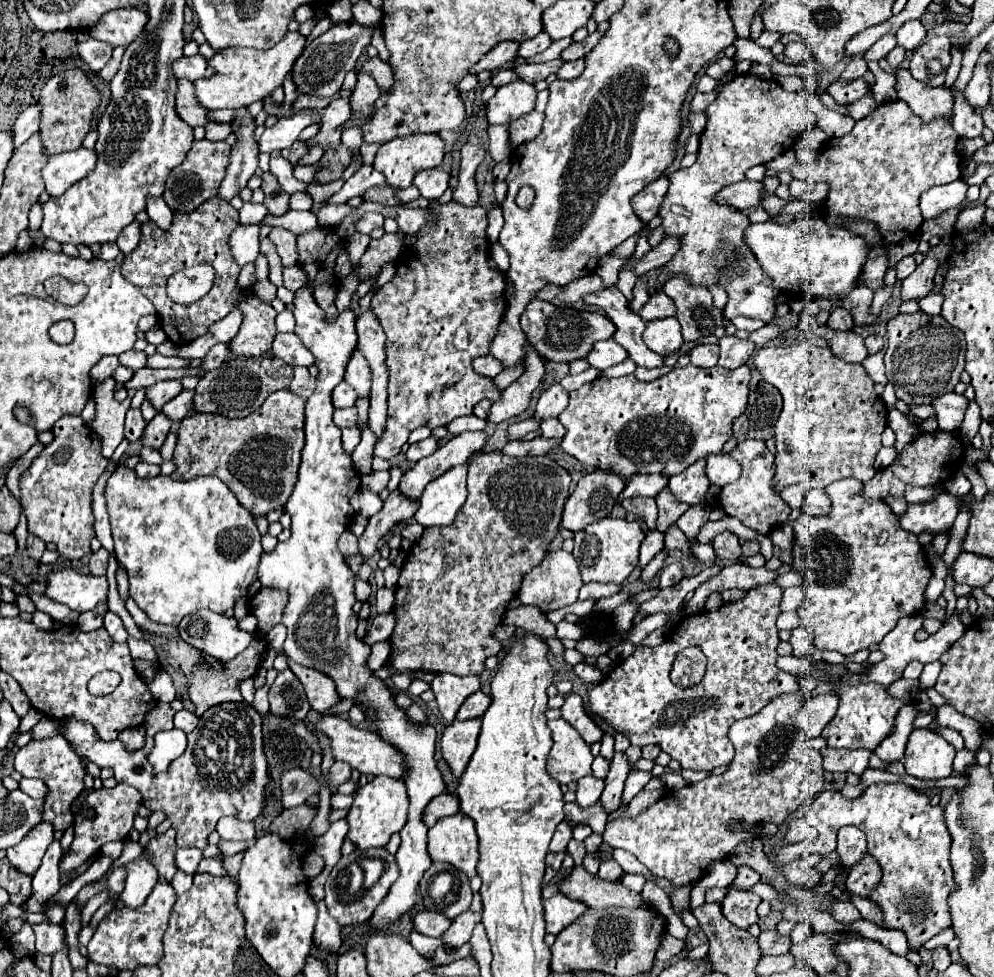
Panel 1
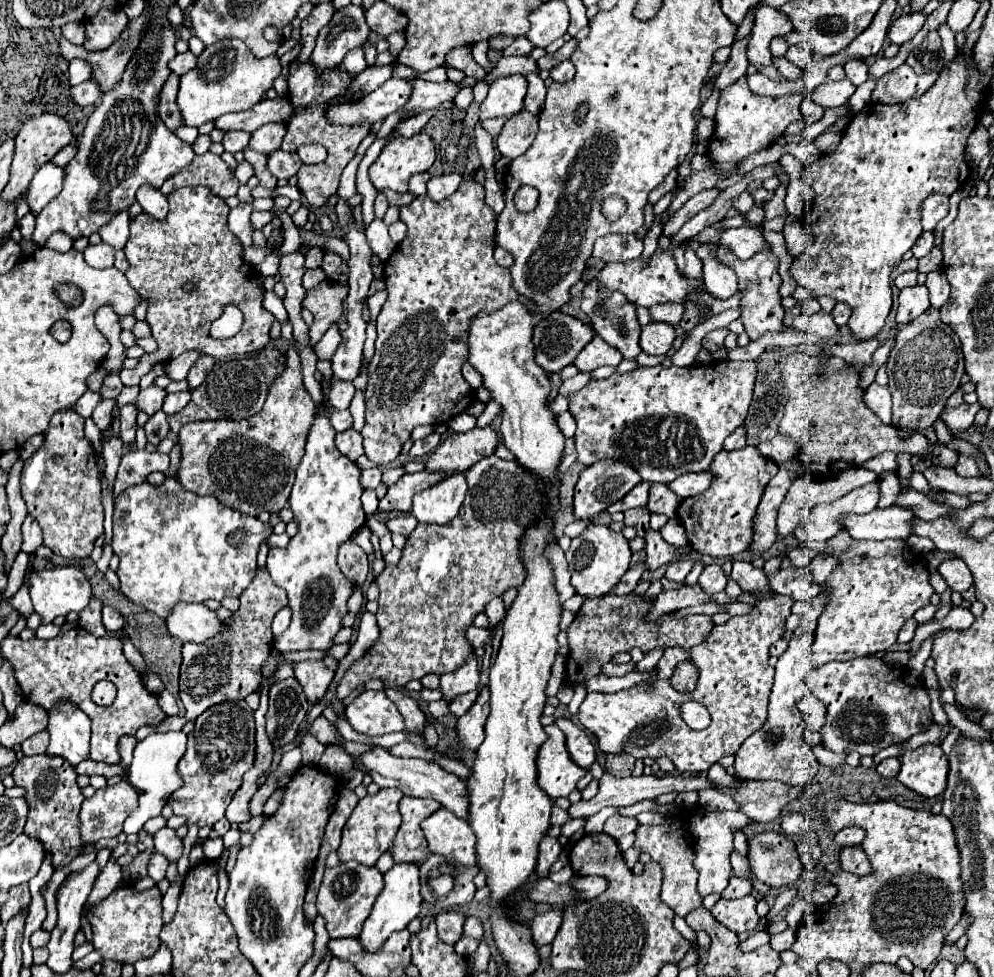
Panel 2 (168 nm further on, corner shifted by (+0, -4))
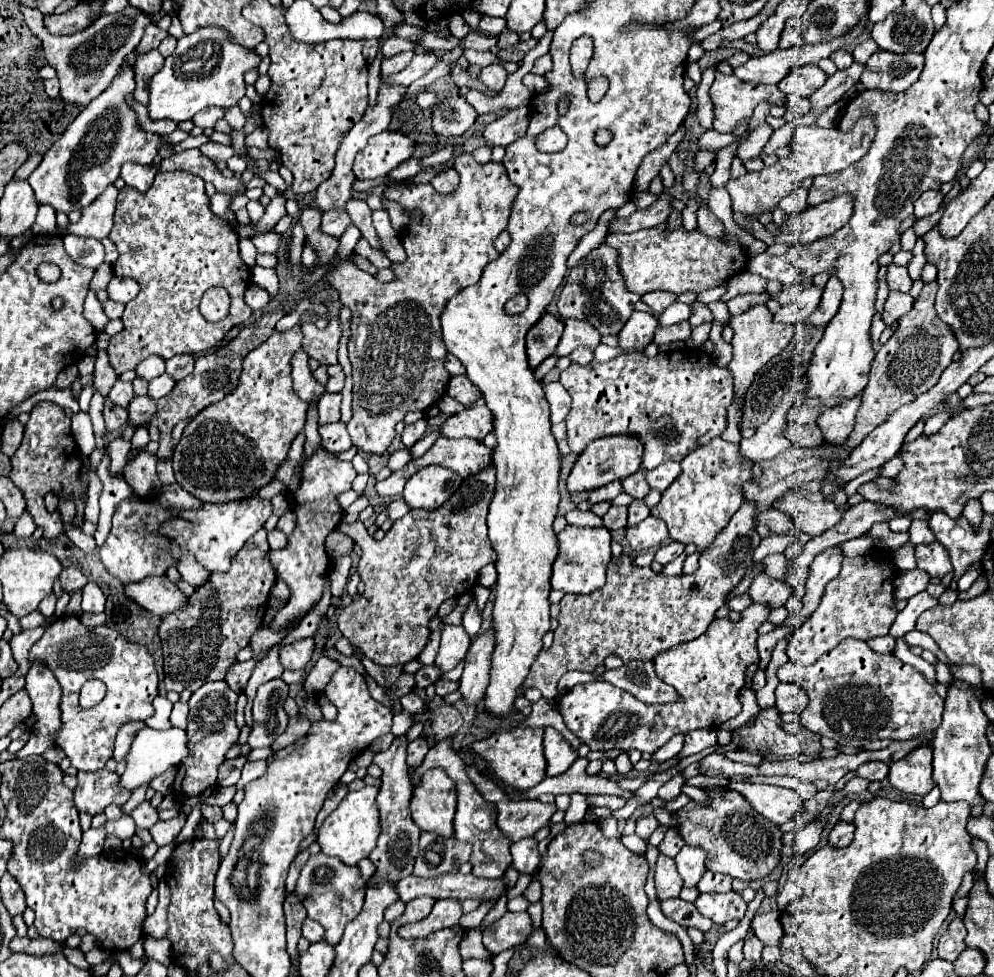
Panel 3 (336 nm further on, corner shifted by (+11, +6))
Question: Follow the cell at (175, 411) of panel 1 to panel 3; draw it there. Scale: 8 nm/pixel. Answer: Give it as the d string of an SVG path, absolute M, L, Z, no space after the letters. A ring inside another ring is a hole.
M161 374L149 382L149 396L153 400L159 400L159 398L167 396L167 392L171 392L173 386L175 386L175 380L169 374Z

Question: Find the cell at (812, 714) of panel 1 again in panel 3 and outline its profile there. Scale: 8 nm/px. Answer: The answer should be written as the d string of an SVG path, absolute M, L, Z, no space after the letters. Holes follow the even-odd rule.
M781 682L781 684L777 686L775 694L777 694L775 706L777 706L781 712L793 712L793 714L801 716L803 710L807 708L807 704L809 704L807 692L805 692L801 686L797 686L797 684L783 684L783 682Z

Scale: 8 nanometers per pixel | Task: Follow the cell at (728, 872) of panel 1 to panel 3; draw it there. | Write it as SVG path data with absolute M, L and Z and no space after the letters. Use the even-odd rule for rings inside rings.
M683 846L681 852L675 856L679 874L685 886L697 886L701 876L707 872L705 858L707 858L707 852L701 846Z

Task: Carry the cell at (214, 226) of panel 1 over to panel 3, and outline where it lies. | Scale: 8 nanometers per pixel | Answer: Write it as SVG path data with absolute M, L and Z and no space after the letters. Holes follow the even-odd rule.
M181 170L159 172L155 176L151 190L147 190L147 194L139 194L137 190L131 190L129 186L125 186L117 198L115 226L109 238L115 242L119 250L119 258L113 264L115 276L133 278L141 286L139 298L131 300L125 306L125 314L121 318L125 324L125 330L121 334L115 334L107 348L109 362L117 376L123 374L125 370L135 370L139 362L143 362L151 354L173 358L177 354L201 354L205 350L211 350L227 336L231 328L245 324L253 318L253 310L243 300L243 294L251 282L251 270L239 256L239 236L235 234L233 226L221 222L211 212L209 196L205 194L205 182L195 174L181 172ZM211 286L223 286L231 296L229 316L219 324L205 322L203 316L199 314L203 292Z

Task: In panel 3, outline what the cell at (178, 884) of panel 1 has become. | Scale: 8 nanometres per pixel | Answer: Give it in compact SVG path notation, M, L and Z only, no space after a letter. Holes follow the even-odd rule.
M179 814L179 818L173 818L173 820L167 820L167 822L157 822L149 832L153 836L153 842L157 844L159 848L175 842L177 834L181 832L185 824L185 816Z

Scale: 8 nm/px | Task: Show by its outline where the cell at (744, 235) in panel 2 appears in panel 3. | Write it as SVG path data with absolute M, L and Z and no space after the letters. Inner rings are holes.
M707 208L697 210L697 224L699 224L699 230L703 230L703 234L707 234L709 238L713 238L713 240L725 238L723 222L713 212L709 212Z

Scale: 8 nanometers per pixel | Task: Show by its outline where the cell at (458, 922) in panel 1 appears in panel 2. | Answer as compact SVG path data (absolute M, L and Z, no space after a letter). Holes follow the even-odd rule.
M468 916L468 918L466 918L464 936L472 936L472 938L476 938L476 940L480 940L480 938L484 936L484 928L482 928L480 918L476 918L476 916Z

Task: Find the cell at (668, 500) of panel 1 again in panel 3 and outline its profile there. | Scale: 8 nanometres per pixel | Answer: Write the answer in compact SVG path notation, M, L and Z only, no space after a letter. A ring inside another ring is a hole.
M641 470L635 472L635 474L631 474L631 476L627 476L627 478L623 478L621 484L623 484L623 490L629 496L633 496L633 498L645 498L649 494L649 490L651 490Z

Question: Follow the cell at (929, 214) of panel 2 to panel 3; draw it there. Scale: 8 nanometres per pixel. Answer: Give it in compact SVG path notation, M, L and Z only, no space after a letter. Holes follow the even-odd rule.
M927 190L915 202L915 218L925 218L925 216L935 214L941 202L943 202L943 194L939 190Z

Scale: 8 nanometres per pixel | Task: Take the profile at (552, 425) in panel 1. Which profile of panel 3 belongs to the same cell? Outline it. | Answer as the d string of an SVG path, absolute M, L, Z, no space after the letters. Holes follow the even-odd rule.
M555 380L545 384L545 398L551 404L551 422L563 422L565 416L569 414L569 404L571 404L571 396L567 394L567 390L563 390L563 386Z

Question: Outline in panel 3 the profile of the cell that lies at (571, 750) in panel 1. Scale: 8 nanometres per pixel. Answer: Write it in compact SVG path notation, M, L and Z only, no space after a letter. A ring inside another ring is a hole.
M515 728L511 732L499 732L481 742L473 742L471 746L467 746L467 750L483 756L505 786L525 790L537 786L547 776L547 760L543 754L543 728Z

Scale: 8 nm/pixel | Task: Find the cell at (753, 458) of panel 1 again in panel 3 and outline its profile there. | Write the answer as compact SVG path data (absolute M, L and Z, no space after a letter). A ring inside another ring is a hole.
M713 438L709 444L699 446L681 462L683 474L661 496L661 502L651 508L653 516L659 516L669 526L669 536L681 544L695 544L697 552L703 552L719 530L725 528L729 518L739 510L743 502L741 486L751 480L753 462L739 452L739 444Z

